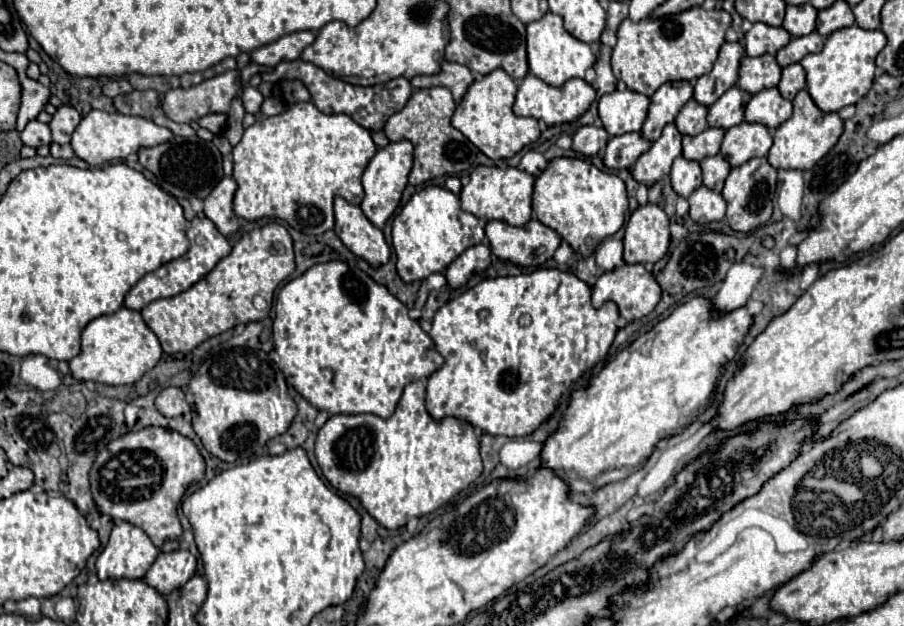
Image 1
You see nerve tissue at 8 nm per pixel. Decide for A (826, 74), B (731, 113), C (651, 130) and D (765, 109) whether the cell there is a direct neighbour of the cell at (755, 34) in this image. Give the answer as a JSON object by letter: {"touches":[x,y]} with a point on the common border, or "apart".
{"A":"apart","B":"apart","C":"apart","D":"apart"}

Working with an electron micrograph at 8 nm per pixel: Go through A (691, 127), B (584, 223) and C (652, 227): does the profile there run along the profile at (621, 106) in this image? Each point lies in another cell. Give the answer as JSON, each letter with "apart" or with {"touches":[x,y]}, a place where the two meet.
{"A":"apart","B":"apart","C":"apart"}

